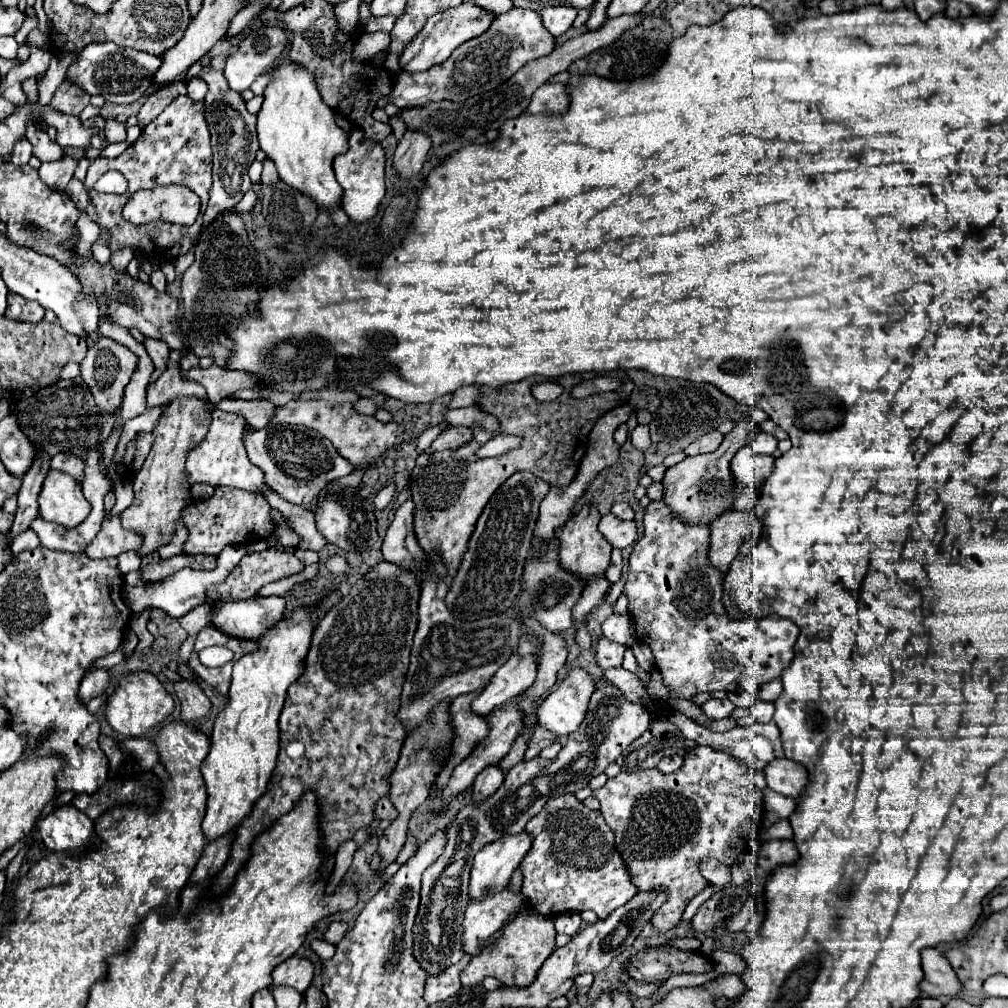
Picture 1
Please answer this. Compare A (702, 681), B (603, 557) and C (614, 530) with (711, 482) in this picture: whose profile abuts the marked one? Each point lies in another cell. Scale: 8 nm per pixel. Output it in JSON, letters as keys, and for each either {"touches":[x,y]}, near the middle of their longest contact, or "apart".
{"A":{"touches":[680,518]},"B":"apart","C":"apart"}

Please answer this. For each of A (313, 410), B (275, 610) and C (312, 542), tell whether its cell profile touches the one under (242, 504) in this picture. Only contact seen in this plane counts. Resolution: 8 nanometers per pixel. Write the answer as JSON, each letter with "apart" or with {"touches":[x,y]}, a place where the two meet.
{"A":"apart","B":"apart","C":{"touches":[266,501]}}

